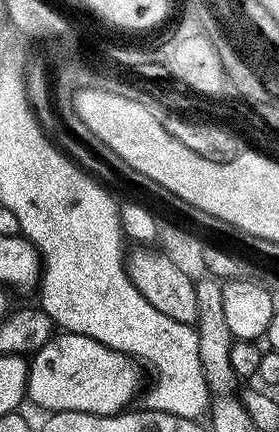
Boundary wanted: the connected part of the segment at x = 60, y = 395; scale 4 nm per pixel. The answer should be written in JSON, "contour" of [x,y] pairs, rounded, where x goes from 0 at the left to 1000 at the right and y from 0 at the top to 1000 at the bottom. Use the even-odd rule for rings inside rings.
{"contour":[[[215,766],[208,773],[186,775],[186,782],[161,801],[147,801],[147,810],[133,810],[108,826],[104,850],[97,854],[97,914],[100,928],[115,926],[140,944],[158,944],[158,956],[179,958],[186,954],[301,954],[305,958],[333,958],[337,963],[419,963],[430,954],[466,947],[473,942],[470,924],[502,907],[516,896],[513,861],[502,836],[487,833],[480,824],[452,824],[444,815],[405,810],[391,801],[376,801],[362,792],[348,792],[333,782],[319,782],[305,773],[276,773],[272,769]]]}

